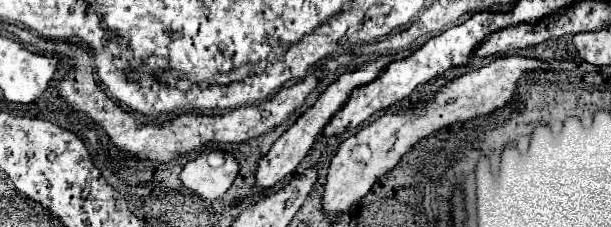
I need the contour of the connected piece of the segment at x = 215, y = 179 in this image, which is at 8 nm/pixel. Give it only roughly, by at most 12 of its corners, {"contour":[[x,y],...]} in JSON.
{"contour":[[205,149],[181,171],[183,185],[203,199],[219,199],[233,185],[239,163],[229,155],[219,169]]}

